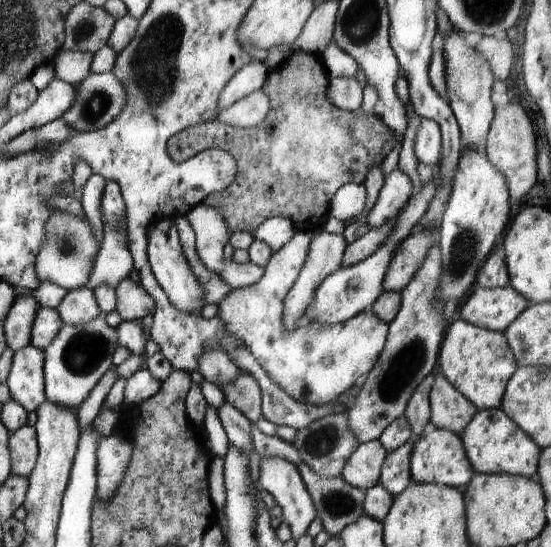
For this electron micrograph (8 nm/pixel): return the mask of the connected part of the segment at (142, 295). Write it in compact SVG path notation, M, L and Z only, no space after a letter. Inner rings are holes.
M130 277L123 278L115 292L117 292L115 310L123 321L138 321L155 312L153 297L141 286L141 283L137 284Z

